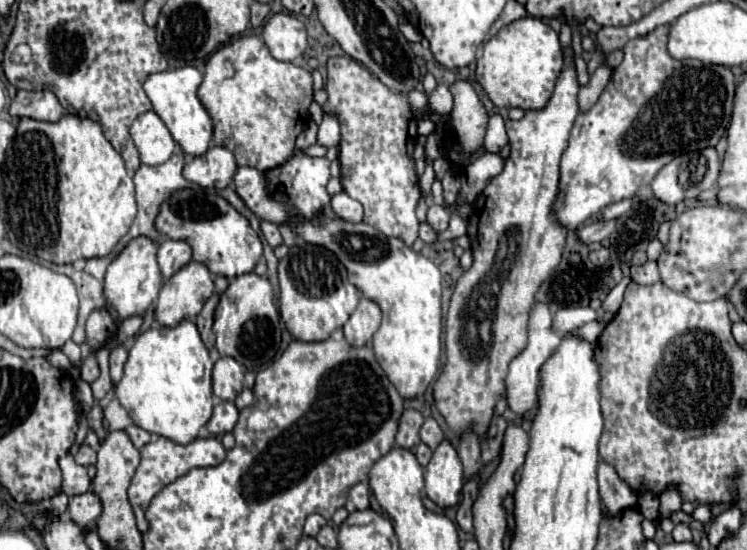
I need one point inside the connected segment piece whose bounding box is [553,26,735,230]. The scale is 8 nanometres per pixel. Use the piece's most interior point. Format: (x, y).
(656, 106)

